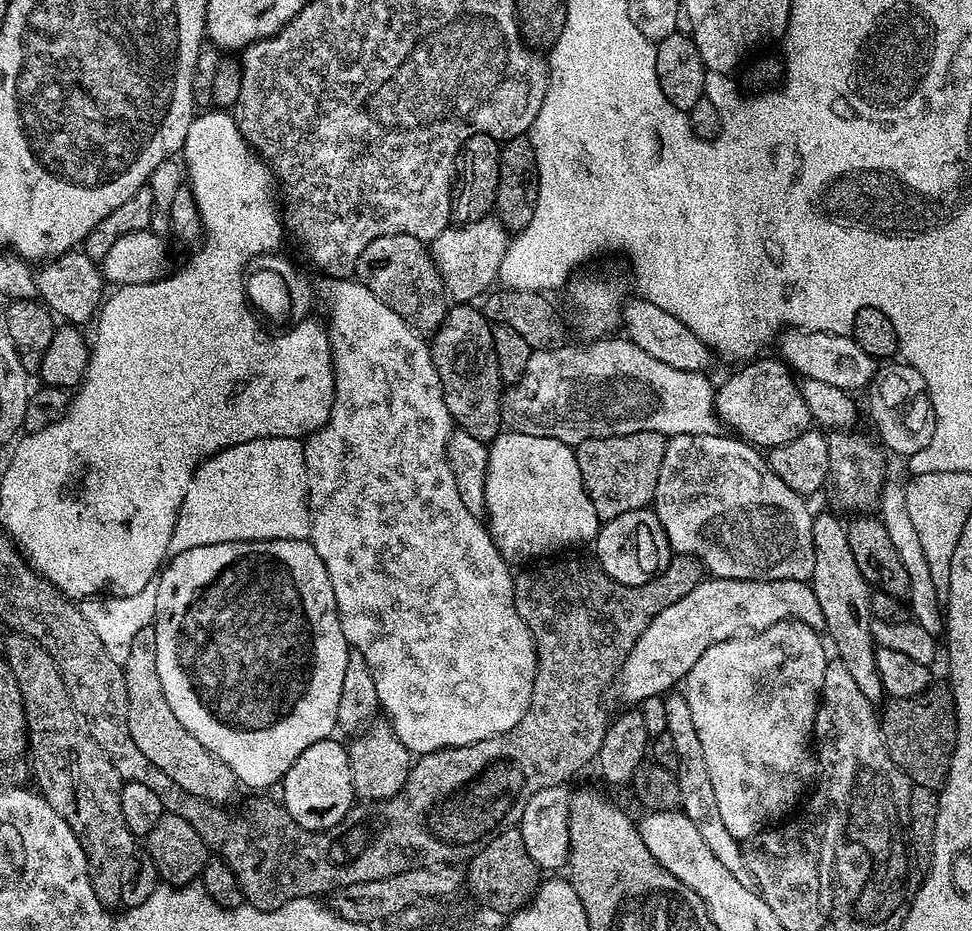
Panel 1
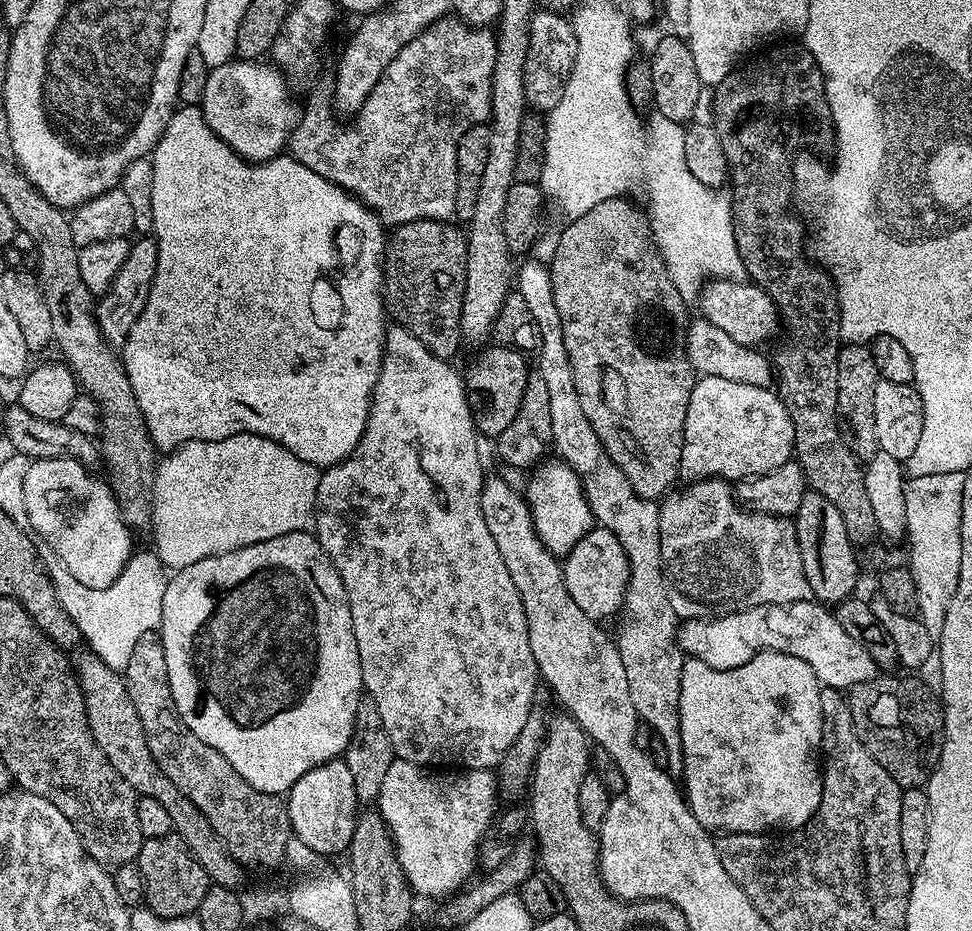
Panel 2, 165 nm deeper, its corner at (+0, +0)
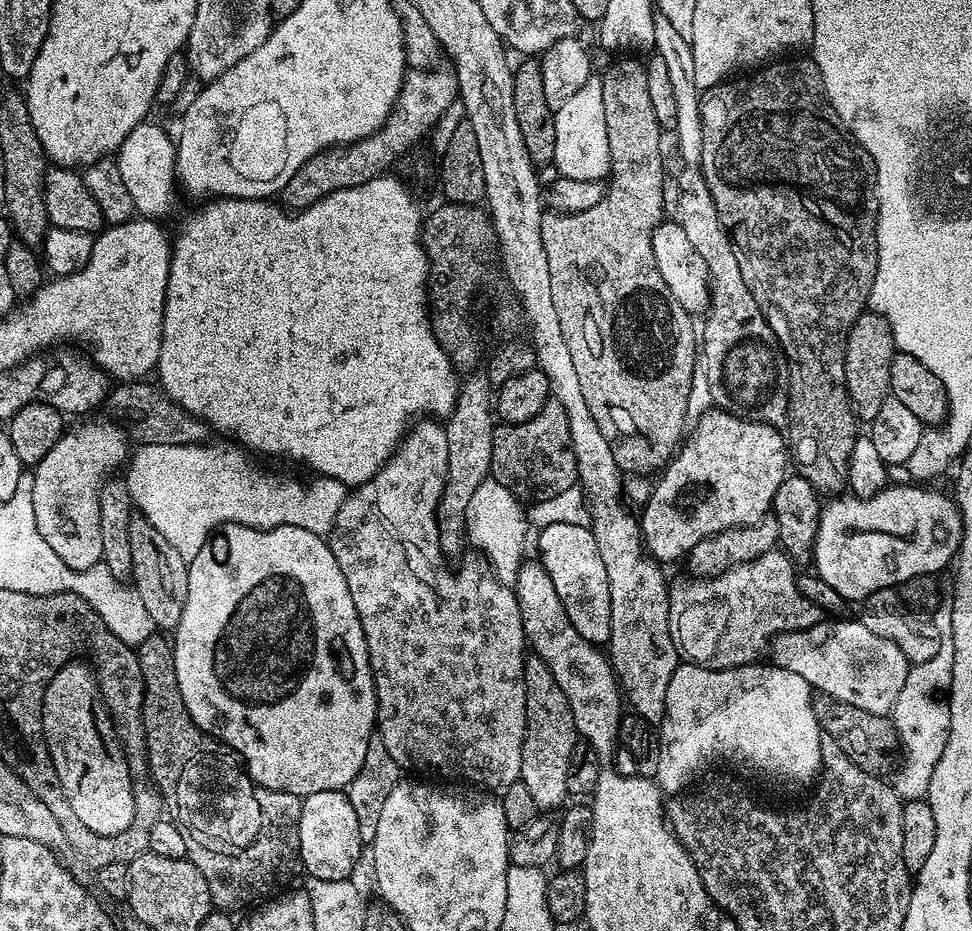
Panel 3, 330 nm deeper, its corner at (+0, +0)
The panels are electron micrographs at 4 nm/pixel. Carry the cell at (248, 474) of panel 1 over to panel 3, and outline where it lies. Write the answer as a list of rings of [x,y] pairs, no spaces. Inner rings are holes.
[[[205,442],[202,444],[179,444],[178,446],[166,446],[165,444],[142,444],[139,445],[131,453],[130,459],[127,461],[126,479],[128,489],[130,490],[130,498],[134,505],[135,511],[139,515],[146,518],[146,522],[150,522],[150,526],[154,526],[154,530],[158,530],[158,534],[162,534],[162,538],[166,538],[166,542],[170,542],[170,546],[174,546],[174,550],[178,550],[178,554],[182,554],[184,560],[193,560],[198,554],[198,550],[202,550],[202,546],[208,541],[209,536],[220,527],[221,524],[241,524],[242,526],[250,526],[251,528],[277,528],[278,526],[298,526],[302,530],[310,530],[310,534],[318,534],[327,537],[331,533],[334,526],[334,518],[338,518],[338,510],[342,510],[342,502],[348,496],[349,485],[338,482],[329,476],[317,475],[316,480],[312,480],[309,484],[303,484],[300,480],[291,480],[288,476],[275,476],[272,472],[263,472],[260,468],[255,468],[246,457],[245,453],[232,448],[219,448],[213,442]]]

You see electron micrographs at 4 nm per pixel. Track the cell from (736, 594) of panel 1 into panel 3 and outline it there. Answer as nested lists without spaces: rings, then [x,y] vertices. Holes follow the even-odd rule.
[[[832,618],[827,622],[821,622],[803,628],[797,632],[782,632],[770,645],[771,663],[777,664],[782,670],[794,670],[816,692],[824,692],[830,698],[838,698],[850,706],[858,706],[858,710],[866,710],[875,716],[888,716],[892,711],[902,686],[906,683],[906,676],[910,669],[906,654],[894,646],[886,638],[878,638],[878,634],[866,630],[866,626],[859,619],[840,620],[844,618]]]

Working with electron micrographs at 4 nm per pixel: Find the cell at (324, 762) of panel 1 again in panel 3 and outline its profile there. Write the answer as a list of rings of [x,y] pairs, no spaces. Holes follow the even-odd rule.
[[[318,790],[302,800],[302,818],[298,826],[300,862],[303,871],[314,879],[347,880],[362,847],[358,818],[343,791]]]

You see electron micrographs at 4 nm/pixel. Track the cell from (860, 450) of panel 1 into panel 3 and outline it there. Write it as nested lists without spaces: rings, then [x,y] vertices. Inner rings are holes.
[[[865,310],[850,326],[850,334],[846,338],[846,354],[844,355],[844,369],[846,370],[846,390],[848,400],[852,404],[852,410],[861,421],[870,422],[882,410],[882,402],[890,399],[890,362],[895,358],[898,349],[890,326],[886,318],[882,318],[877,312]]]

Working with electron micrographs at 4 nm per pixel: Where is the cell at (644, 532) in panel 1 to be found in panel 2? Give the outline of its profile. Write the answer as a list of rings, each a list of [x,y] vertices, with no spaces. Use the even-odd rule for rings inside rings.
[[[593,526],[588,533],[580,539],[563,557],[564,581],[566,590],[570,590],[570,598],[582,609],[586,618],[597,622],[604,622],[607,616],[621,611],[628,589],[630,566],[626,558],[626,550],[622,550],[622,542],[614,538],[609,528]]]

